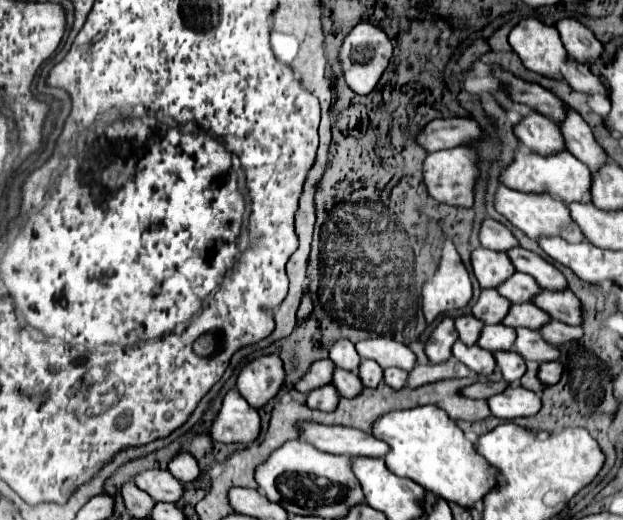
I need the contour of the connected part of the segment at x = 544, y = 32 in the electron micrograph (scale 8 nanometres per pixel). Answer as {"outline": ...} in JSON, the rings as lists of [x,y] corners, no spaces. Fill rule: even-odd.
{"outline":[[[524,18],[520,20],[512,30],[510,30],[510,46],[512,50],[522,58],[524,66],[528,70],[534,70],[542,76],[548,76],[548,78],[558,78],[562,80],[562,64],[566,60],[566,50],[562,46],[562,40],[560,40],[560,34],[554,26],[546,26],[542,20],[538,18]]]}

